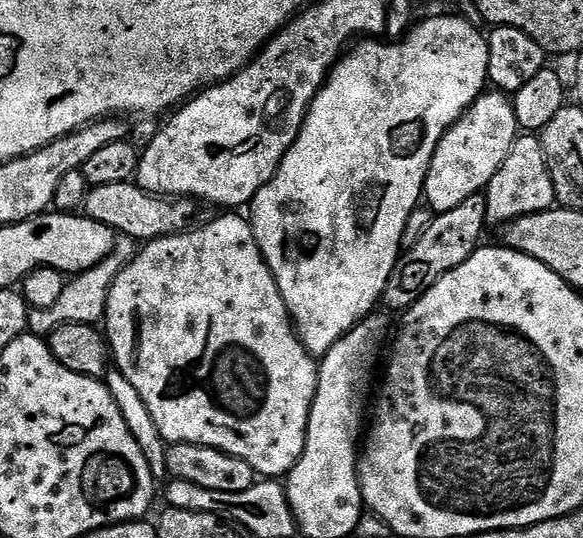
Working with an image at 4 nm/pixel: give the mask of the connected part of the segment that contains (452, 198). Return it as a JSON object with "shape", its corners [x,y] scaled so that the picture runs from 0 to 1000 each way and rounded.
{"shape":[[[834,169],[760,249],[736,303],[726,372],[744,396],[780,390],[801,368],[830,359],[877,286],[890,240],[880,188],[864,171]]]}

